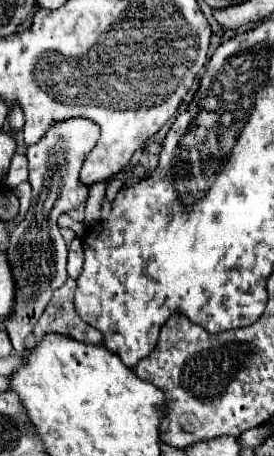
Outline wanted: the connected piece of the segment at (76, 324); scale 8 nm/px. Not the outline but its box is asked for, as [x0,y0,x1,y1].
[33,279,101,345]

